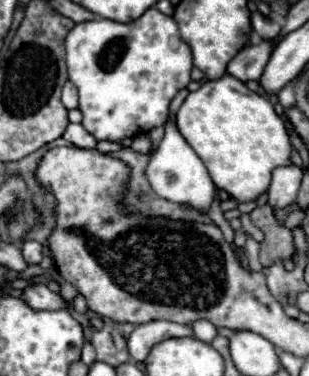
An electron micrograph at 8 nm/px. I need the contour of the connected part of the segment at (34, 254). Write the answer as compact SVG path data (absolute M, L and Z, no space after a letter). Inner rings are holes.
M25 240L25 242L21 244L21 252L23 252L23 258L25 258L29 264L39 264L41 258L43 258L41 244L35 242L35 240Z

